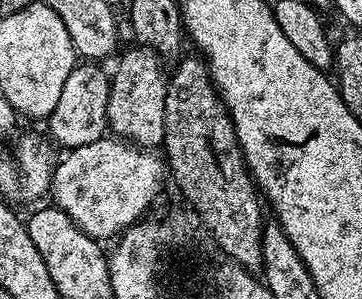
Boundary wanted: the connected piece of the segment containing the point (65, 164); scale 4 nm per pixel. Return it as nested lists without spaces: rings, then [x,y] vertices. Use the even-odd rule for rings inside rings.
[[[103,137],[98,141],[93,141],[90,145],[80,145],[79,148],[67,150],[63,155],[63,159],[61,156],[61,158],[57,160],[54,168],[54,176],[50,182],[49,194],[51,196],[54,195],[54,199],[52,199],[53,206],[58,207],[64,213],[68,213],[68,217],[72,217],[72,221],[75,225],[77,225],[77,227],[79,227],[79,229],[81,229],[84,233],[88,233],[88,237],[92,237],[93,239],[97,239],[99,241],[107,241],[106,239],[110,238],[110,240],[113,240],[116,236],[125,231],[126,228],[133,227],[135,223],[139,222],[139,220],[147,214],[147,212],[145,213],[146,209],[157,195],[158,190],[162,187],[162,175],[164,179],[163,156],[155,153],[153,150],[143,149],[133,143],[128,143],[125,139],[117,137]]]

